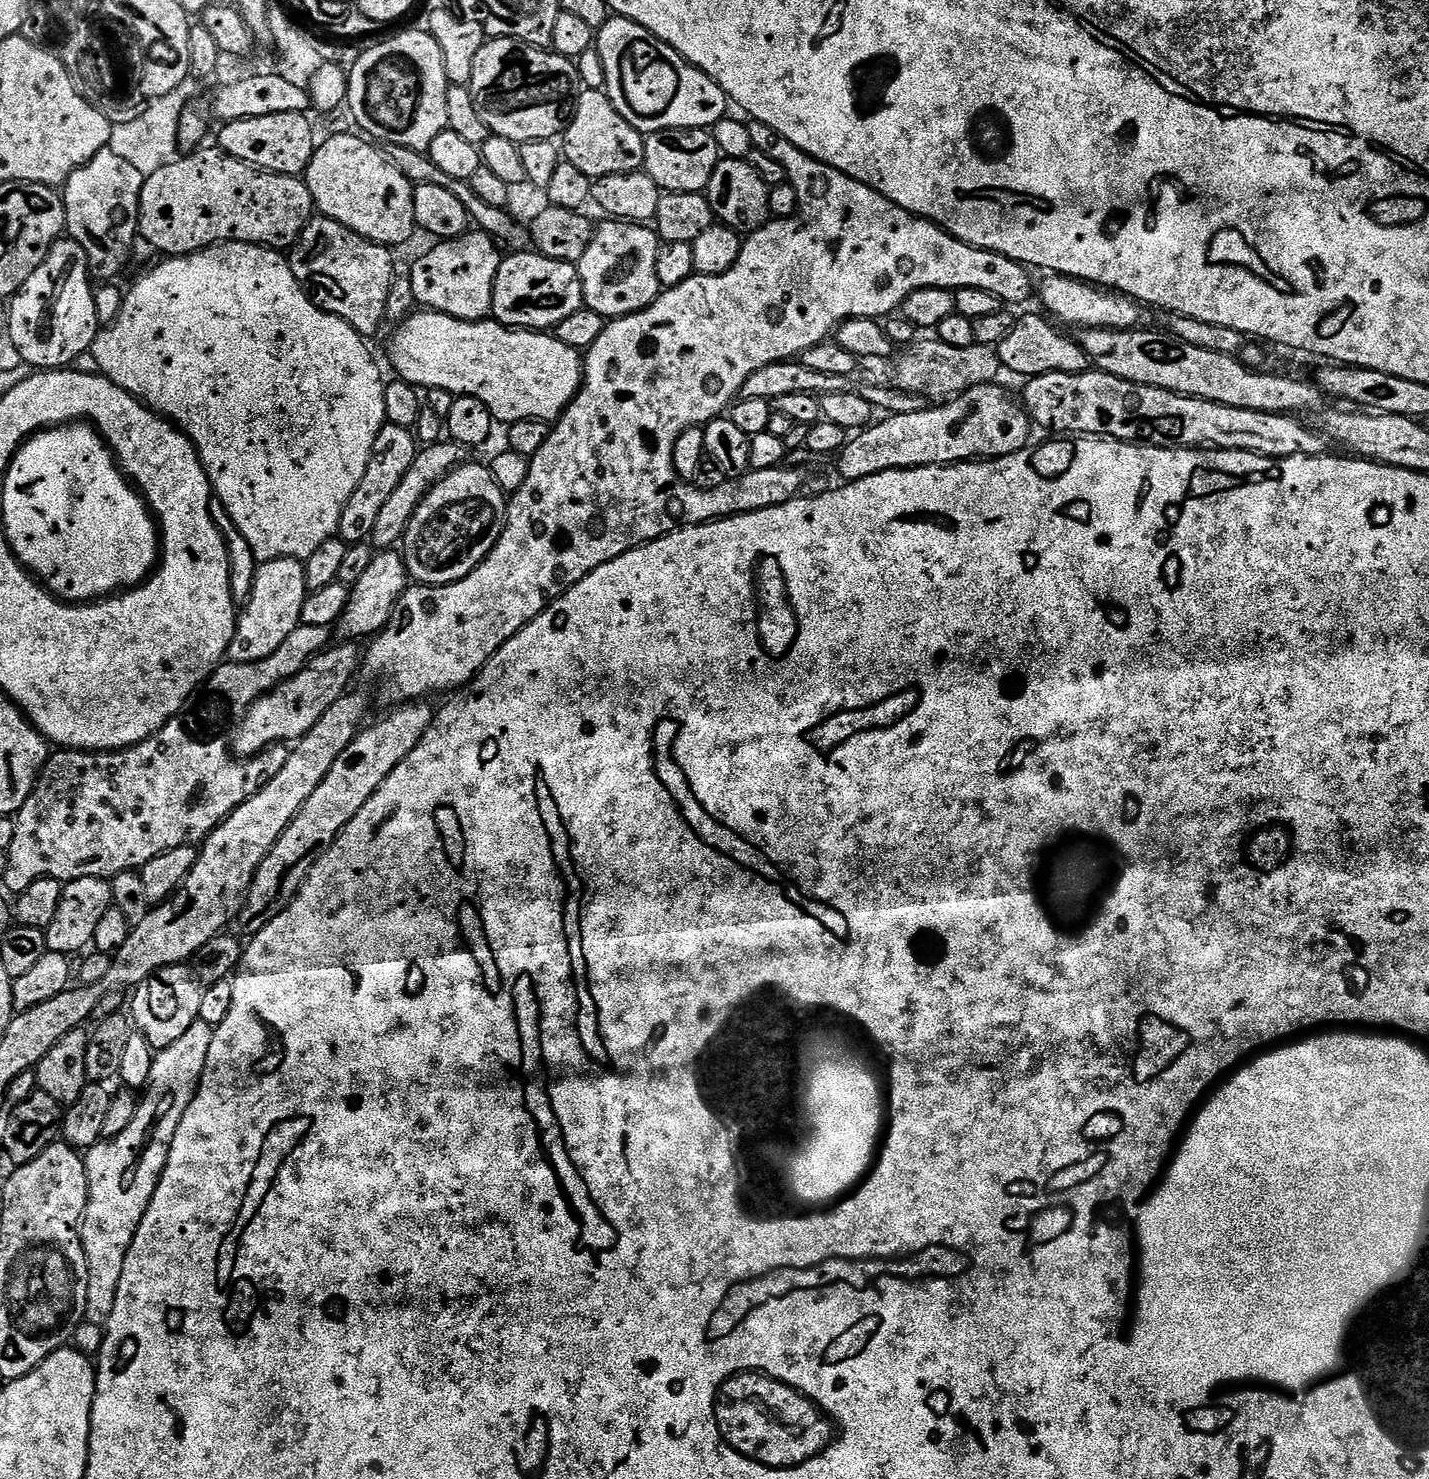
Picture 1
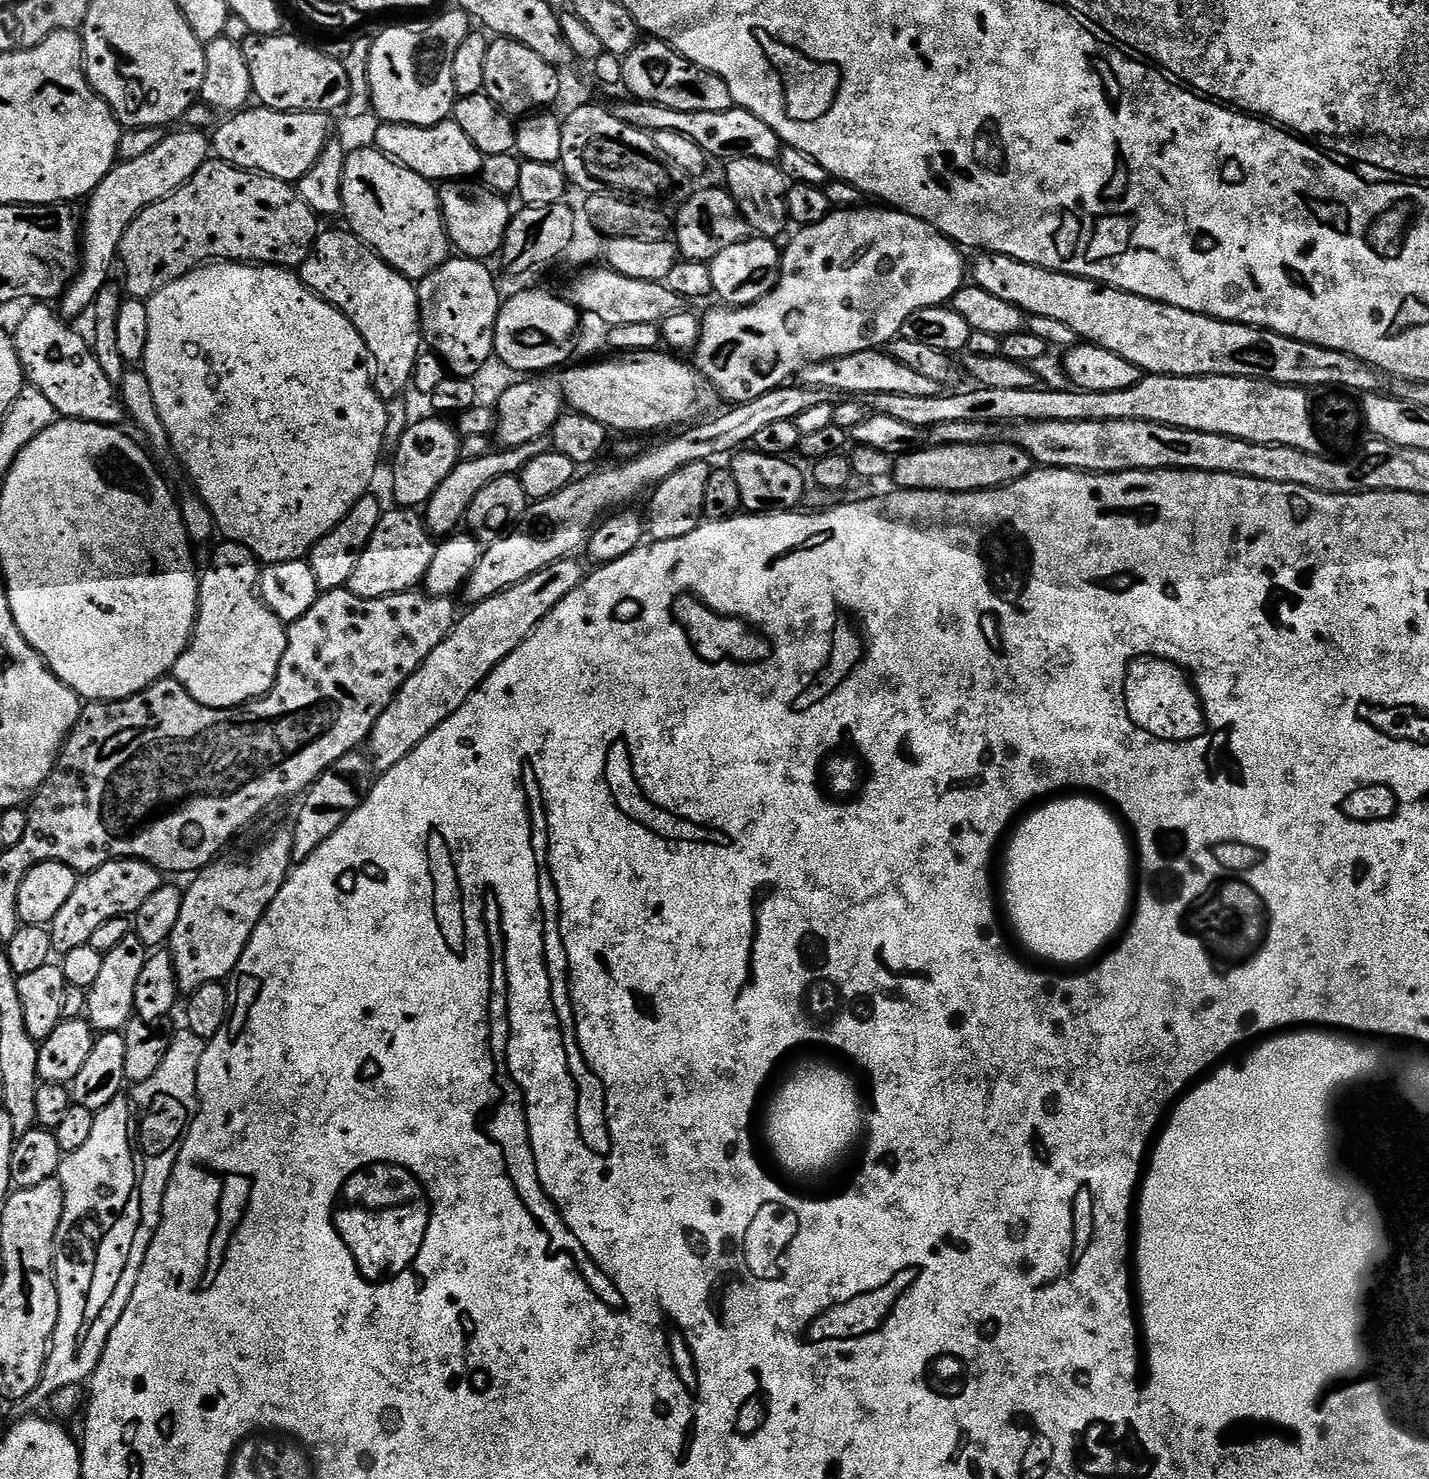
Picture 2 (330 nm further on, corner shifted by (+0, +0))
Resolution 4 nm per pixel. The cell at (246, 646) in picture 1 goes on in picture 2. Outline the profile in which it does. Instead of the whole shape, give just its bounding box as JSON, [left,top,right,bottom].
[174,542,288,708]

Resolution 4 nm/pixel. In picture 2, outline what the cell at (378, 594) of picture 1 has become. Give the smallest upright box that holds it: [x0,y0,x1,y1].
[426,442,545,538]

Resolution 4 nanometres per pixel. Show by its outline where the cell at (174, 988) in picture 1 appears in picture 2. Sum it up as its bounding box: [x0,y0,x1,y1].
[170,830,294,994]

